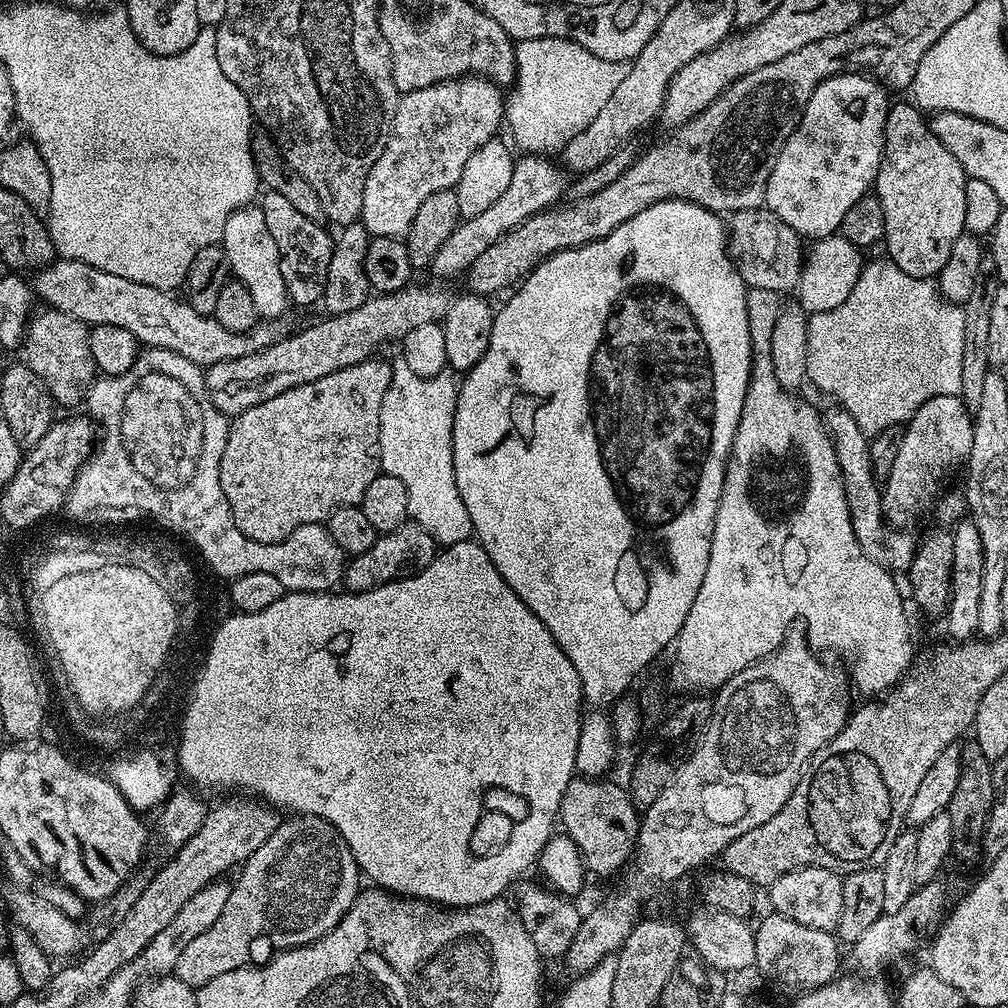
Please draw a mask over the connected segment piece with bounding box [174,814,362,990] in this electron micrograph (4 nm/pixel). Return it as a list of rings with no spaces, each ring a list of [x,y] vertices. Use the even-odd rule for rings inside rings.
[[[296,814],[288,819],[292,820],[277,823],[274,834],[270,834],[270,838],[266,838],[266,842],[244,861],[239,869],[240,877],[236,885],[231,885],[226,906],[222,906],[222,914],[218,914],[214,926],[210,926],[206,934],[198,934],[198,938],[182,950],[174,969],[174,975],[182,982],[199,990],[206,986],[206,982],[218,978],[218,974],[230,974],[230,970],[263,961],[281,950],[313,944],[334,930],[355,904],[362,891],[362,873],[340,831],[329,820],[317,816]]]

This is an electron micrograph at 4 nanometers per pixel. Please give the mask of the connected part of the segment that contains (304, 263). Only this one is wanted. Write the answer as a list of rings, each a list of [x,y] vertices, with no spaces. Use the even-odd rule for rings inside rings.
[[[265,191],[259,197],[258,207],[266,218],[266,230],[278,246],[278,258],[282,270],[282,282],[286,282],[288,299],[293,305],[323,301],[326,286],[326,270],[330,270],[330,254],[333,237],[323,228],[323,223],[306,218],[298,209],[282,198],[282,194]]]

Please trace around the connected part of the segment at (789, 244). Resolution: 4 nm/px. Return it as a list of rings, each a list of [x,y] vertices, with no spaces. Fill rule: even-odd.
[[[767,207],[751,208],[735,213],[728,232],[728,255],[748,288],[774,290],[781,294],[795,289],[800,282],[804,265],[805,245],[802,238],[782,218],[768,211]]]

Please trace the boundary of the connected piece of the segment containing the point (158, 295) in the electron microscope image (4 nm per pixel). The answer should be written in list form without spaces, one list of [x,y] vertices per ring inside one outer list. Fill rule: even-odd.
[[[55,259],[44,268],[39,269],[31,277],[32,291],[37,297],[45,300],[48,308],[56,308],[62,314],[70,314],[83,324],[105,324],[106,326],[122,326],[122,330],[130,330],[134,338],[141,345],[150,348],[170,350],[174,354],[182,354],[182,358],[190,358],[190,362],[208,369],[210,365],[217,364],[230,358],[242,358],[246,354],[254,354],[258,350],[266,350],[274,341],[285,335],[286,329],[280,322],[258,322],[248,332],[231,332],[216,320],[215,315],[204,315],[191,308],[187,299],[180,300],[171,291],[142,286],[138,282],[130,282],[130,278],[118,278],[118,274],[106,274],[86,262],[77,260]]]

